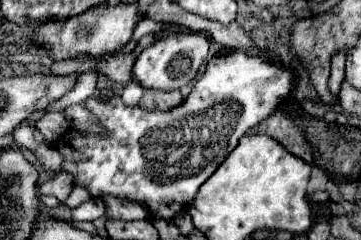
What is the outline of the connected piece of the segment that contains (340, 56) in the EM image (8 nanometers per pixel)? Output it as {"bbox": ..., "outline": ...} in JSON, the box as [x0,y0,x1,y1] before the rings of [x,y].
{"bbox":[329,51,345,93],"outline":[[[337,51],[335,57],[331,57],[329,91],[331,91],[331,93],[339,93],[343,79],[345,79],[345,51]]]}

